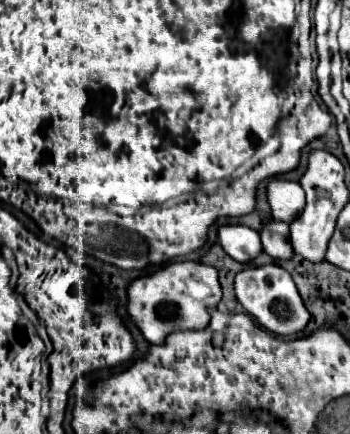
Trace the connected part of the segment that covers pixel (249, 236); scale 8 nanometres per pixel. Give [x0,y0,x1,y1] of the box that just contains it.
[218,225,264,263]

